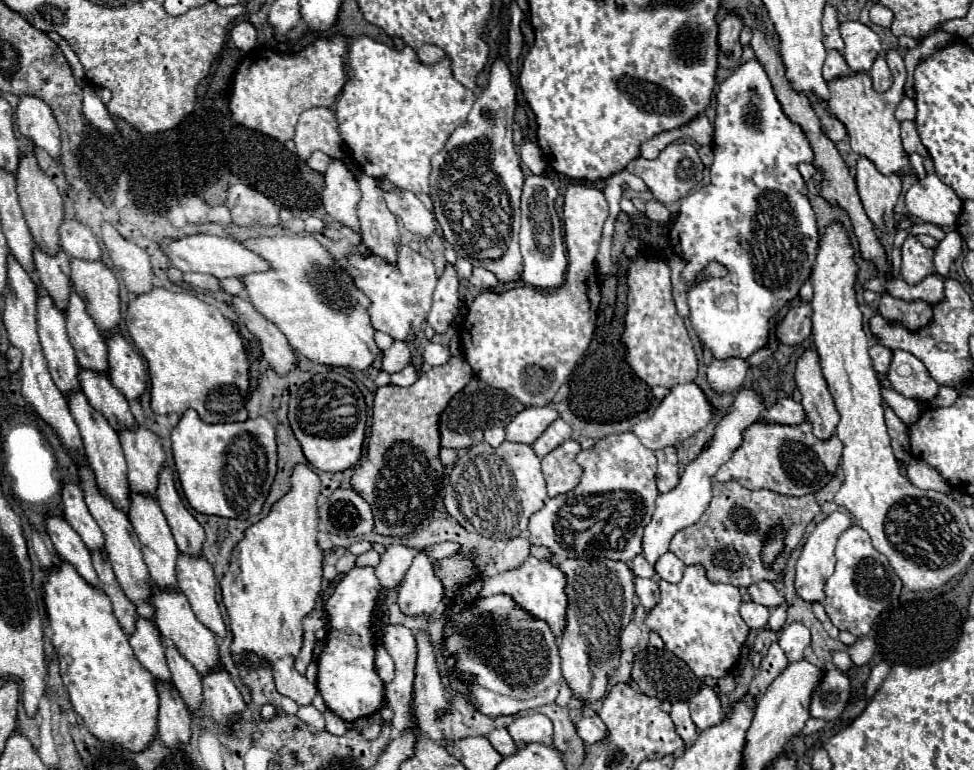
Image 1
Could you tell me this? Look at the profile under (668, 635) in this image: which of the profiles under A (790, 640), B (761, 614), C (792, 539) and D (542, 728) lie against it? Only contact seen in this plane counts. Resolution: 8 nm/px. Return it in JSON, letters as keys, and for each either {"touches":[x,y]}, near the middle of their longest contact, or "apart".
{"A":"apart","B":{"touches":[743,619]},"C":{"touches":[709,577]},"D":"apart"}

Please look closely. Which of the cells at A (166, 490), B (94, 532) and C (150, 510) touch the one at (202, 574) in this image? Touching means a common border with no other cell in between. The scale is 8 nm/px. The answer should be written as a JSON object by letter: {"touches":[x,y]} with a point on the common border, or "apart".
{"A":{"touches":[190,556]},"B":"apart","C":{"touches":[176,571]}}

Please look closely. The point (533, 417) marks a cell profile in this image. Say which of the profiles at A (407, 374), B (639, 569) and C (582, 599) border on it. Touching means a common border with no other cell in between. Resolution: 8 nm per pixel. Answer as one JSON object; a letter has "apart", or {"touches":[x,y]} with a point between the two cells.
{"A":"apart","B":"apart","C":"apart"}

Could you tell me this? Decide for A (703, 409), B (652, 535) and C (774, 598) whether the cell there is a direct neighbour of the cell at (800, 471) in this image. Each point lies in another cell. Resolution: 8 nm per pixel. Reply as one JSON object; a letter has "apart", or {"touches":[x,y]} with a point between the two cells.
{"A":"apart","B":{"touches":[736,448]},"C":"apart"}

